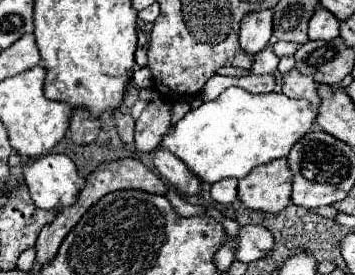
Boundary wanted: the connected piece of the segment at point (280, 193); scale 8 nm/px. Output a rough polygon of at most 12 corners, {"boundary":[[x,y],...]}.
{"boundary":[[287,159],[255,167],[237,195],[249,209],[277,213],[291,203]]}

